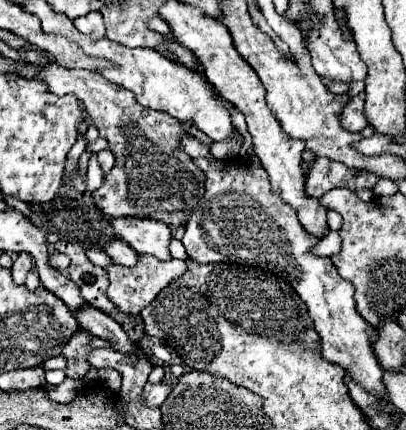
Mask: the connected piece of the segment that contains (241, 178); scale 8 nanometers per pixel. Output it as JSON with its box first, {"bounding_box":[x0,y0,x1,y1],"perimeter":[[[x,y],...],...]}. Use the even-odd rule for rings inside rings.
{"bounding_box":[181,158,389,404],"perimeter":[[[195,158],[193,162],[205,172],[207,180],[205,196],[189,216],[185,236],[181,240],[189,258],[199,264],[249,264],[285,278],[307,304],[307,312],[311,314],[315,330],[321,336],[323,358],[343,366],[357,386],[363,386],[363,390],[375,394],[383,404],[389,404],[387,390],[383,386],[383,368],[379,366],[371,346],[371,338],[377,334],[357,314],[353,286],[339,278],[329,258],[319,258],[309,252],[319,240],[311,238],[301,228],[297,212],[271,192],[267,172],[261,166],[253,166],[241,158],[219,162]]]}

